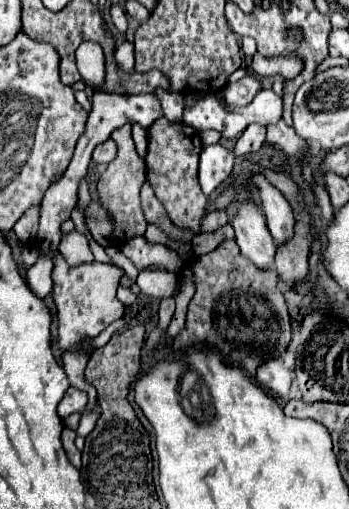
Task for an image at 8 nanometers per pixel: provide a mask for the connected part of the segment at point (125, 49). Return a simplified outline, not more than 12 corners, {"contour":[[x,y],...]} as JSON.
{"contour":[[123,42],[115,62],[123,72],[135,72],[134,45]]}

